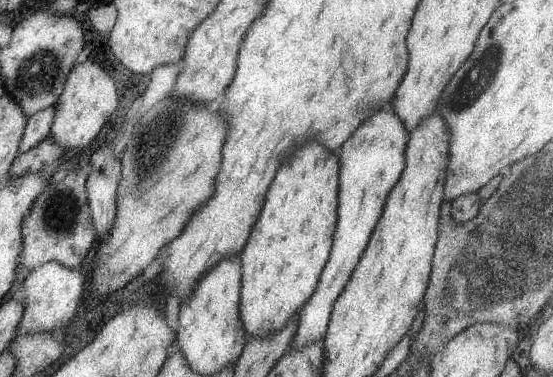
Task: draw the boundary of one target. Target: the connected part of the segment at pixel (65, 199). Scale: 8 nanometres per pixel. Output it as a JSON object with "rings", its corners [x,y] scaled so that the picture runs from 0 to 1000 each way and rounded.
{"rings":[[[156,446],[99,469],[81,509],[60,536],[56,562],[42,578],[42,663],[34,698],[45,711],[60,719],[92,692],[128,714],[146,708],[146,695],[175,637],[156,515],[157,472]]]}

